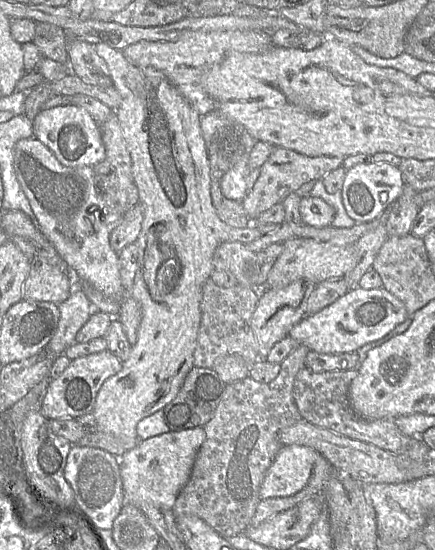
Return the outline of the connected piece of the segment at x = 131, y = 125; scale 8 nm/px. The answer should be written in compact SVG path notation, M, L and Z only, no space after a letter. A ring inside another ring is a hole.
M105 43L95 44L98 55L104 59L110 72L113 87L121 96L120 106L115 112L125 139L126 147L130 153L132 160L133 181L139 191L139 201L144 207L144 220L141 232L136 240L138 247L138 269L135 280L130 291L130 295L136 299L142 308L142 319L138 329L138 337L136 344L132 347L129 358L123 362L122 369L115 375L108 378L102 385L97 395L93 414L95 416L98 429L102 432L114 436L126 436L130 438L138 437L136 427L143 418L154 414L169 404L179 393L184 380L190 370L194 367L194 352L197 346L198 333L201 323L201 302L203 294L203 286L205 282L211 278L214 270L213 256L217 247L224 242L240 242L247 244L257 238L263 236L256 227L235 228L223 222L217 215L211 198L211 177L210 164L208 159L207 147L201 130L201 116L194 107L185 99L185 97L176 89L176 87L167 79L167 77L153 67L138 67L133 65L123 54L122 51L111 48ZM176 258L180 264L179 279L173 287L166 287L164 290L159 289L158 271L161 265L167 264L169 259Z

